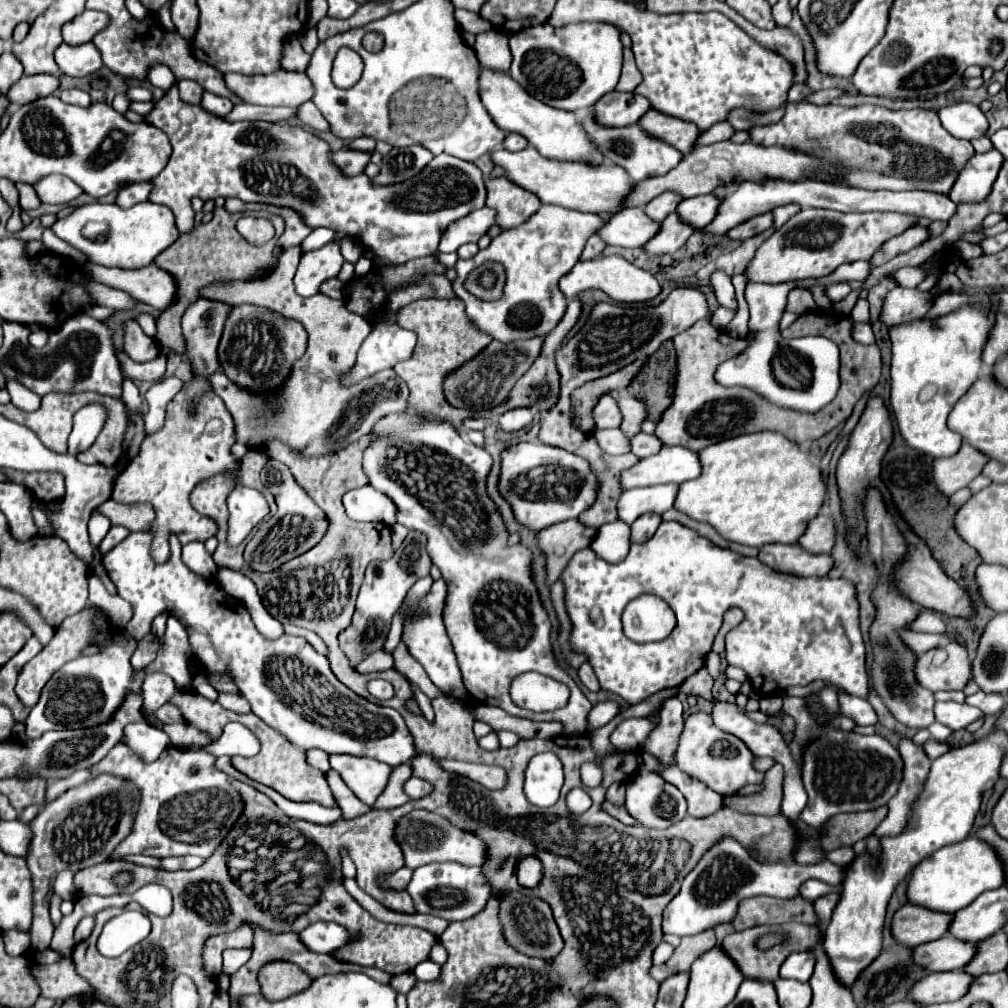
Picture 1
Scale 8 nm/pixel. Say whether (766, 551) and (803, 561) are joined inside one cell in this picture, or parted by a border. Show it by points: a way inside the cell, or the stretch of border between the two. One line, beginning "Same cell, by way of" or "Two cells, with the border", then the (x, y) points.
Same cell, by way of (777, 554), (784, 563)

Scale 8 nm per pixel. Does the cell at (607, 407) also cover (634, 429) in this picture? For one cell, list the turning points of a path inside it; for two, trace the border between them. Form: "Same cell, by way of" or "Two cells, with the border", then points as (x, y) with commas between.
Two cells, with the border (609, 394), (612, 397), (615, 397), (615, 400), (619, 402), (621, 412), (623, 413), (623, 421), (621, 424), (621, 428)

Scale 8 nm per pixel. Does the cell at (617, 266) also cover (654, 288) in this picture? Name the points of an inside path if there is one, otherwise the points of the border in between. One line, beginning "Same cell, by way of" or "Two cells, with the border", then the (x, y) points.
Same cell, by way of (633, 284)

